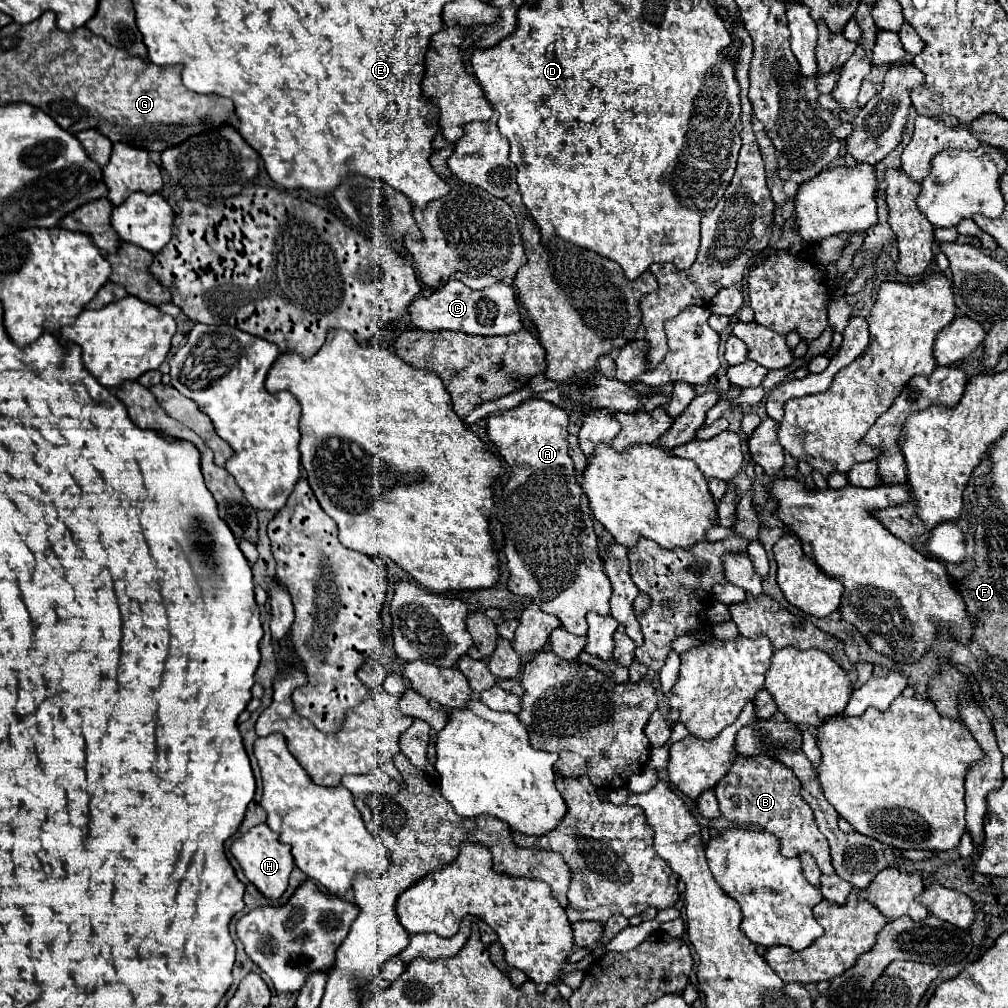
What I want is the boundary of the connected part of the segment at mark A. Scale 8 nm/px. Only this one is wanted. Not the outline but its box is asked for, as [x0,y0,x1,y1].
[486,398,612,636]

